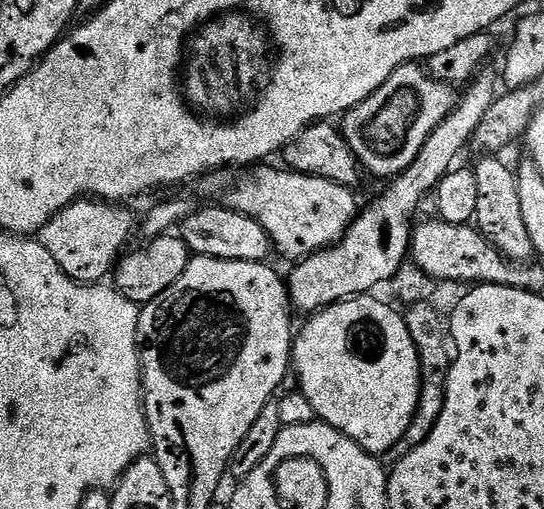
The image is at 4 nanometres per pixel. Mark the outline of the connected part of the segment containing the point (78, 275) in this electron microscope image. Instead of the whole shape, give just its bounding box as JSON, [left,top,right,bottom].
[38,198,136,284]

